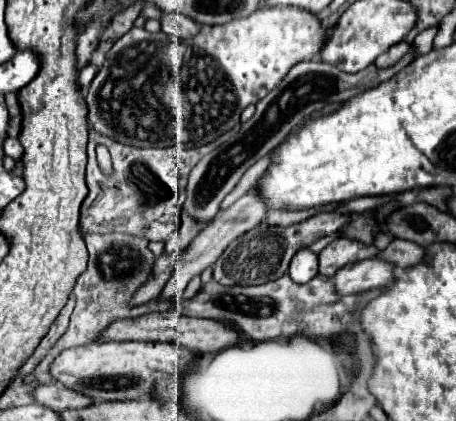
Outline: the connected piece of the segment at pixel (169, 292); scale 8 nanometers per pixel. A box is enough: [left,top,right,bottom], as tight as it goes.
[162,190,266,298]

